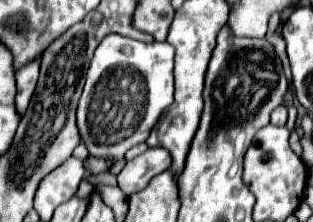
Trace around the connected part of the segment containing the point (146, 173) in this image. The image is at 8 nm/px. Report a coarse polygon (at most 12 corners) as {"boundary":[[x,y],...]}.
{"boundary":[[147,149],[127,161],[119,189],[137,193],[171,167],[167,149]]}

